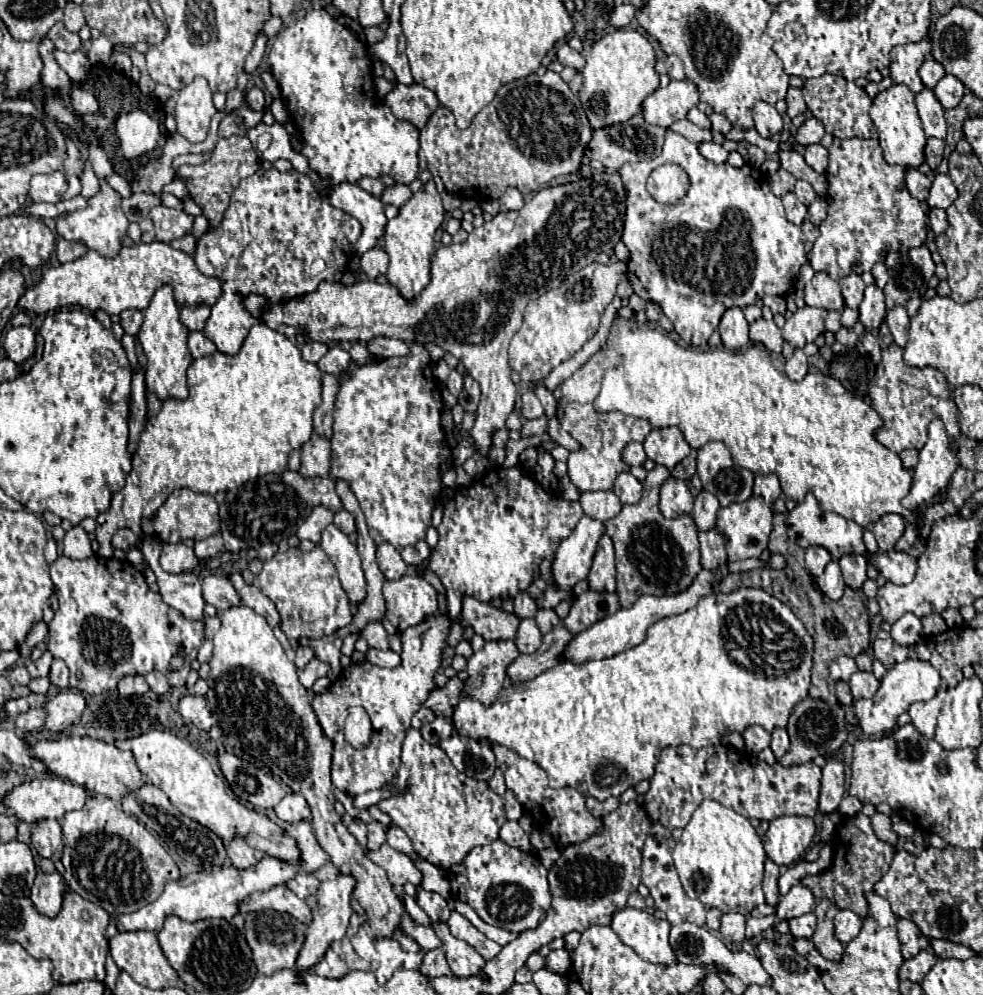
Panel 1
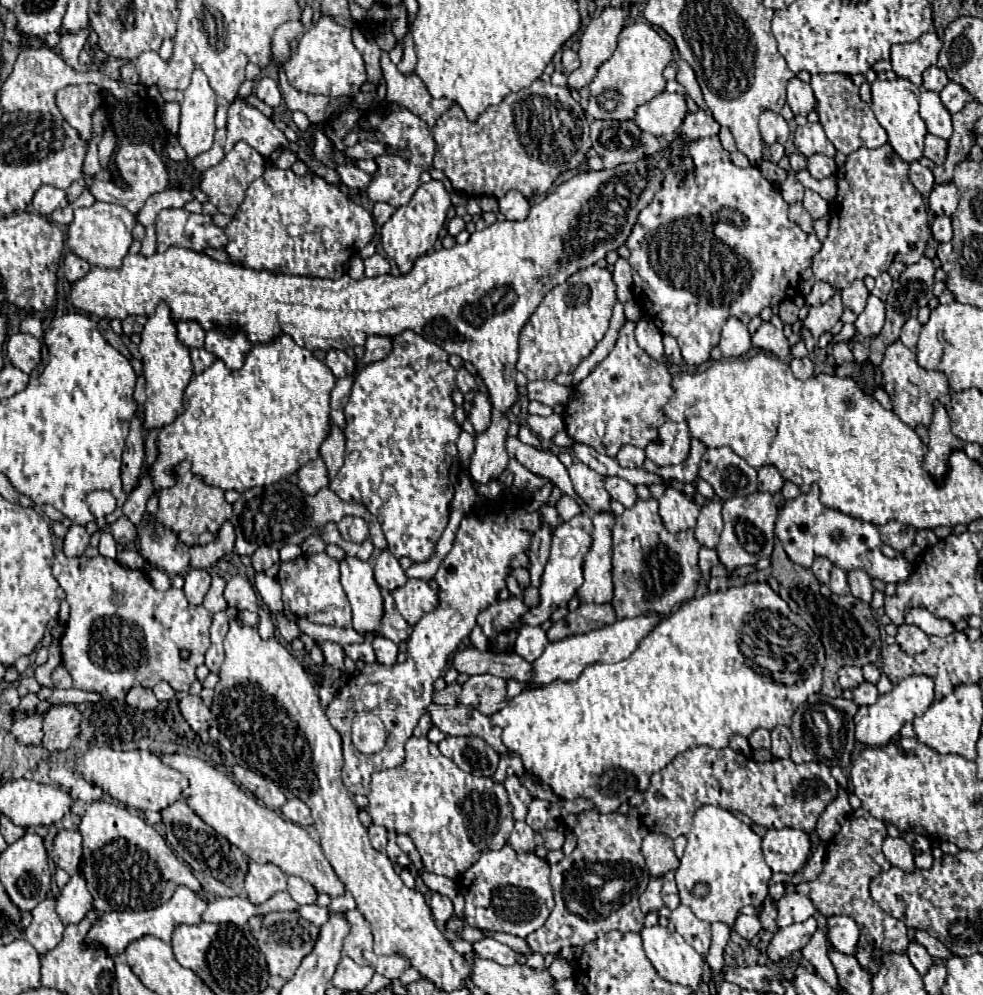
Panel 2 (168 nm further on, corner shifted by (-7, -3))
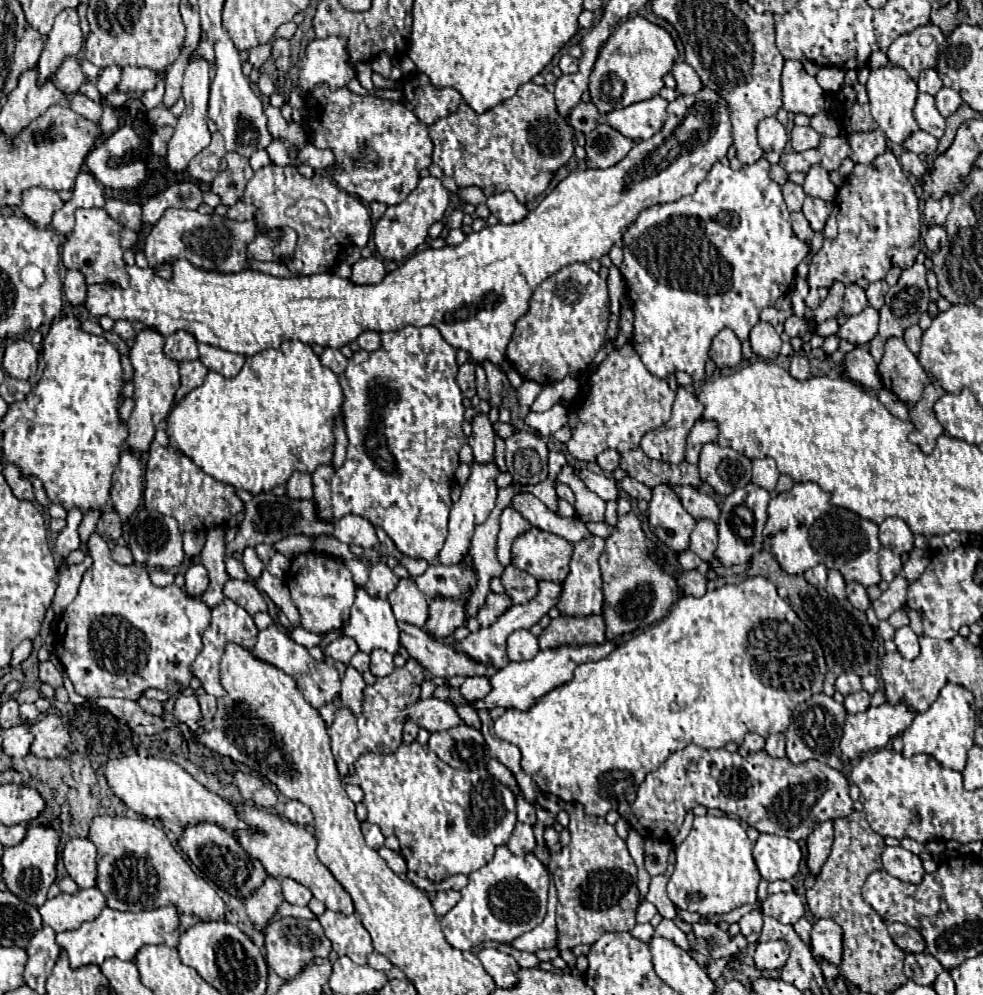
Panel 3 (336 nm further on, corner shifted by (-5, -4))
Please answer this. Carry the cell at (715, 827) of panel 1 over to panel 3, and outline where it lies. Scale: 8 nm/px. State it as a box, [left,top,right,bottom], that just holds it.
[668,815,760,917]

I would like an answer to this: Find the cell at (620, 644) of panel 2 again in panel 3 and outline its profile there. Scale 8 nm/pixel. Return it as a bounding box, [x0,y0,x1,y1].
[474,641,616,709]

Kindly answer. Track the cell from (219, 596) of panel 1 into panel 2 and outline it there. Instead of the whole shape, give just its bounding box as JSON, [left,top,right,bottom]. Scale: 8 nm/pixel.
[224,574,258,610]

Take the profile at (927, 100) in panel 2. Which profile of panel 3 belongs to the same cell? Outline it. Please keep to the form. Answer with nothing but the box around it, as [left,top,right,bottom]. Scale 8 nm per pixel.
[914,93,946,139]

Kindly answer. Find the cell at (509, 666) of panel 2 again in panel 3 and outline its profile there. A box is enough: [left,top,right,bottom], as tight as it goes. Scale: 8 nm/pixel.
[398,621,498,679]

